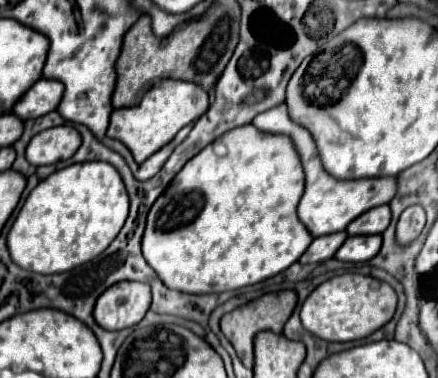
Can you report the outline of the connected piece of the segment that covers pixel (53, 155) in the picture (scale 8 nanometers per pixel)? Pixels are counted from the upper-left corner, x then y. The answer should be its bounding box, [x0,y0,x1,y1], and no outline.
[27,125,81,167]

